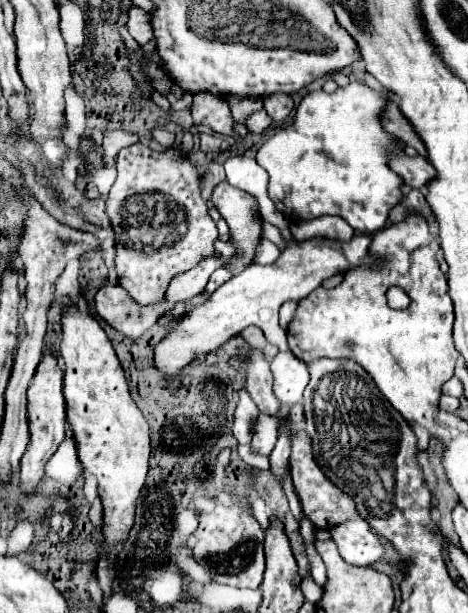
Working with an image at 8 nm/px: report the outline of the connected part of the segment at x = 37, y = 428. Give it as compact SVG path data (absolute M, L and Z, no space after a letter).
M44 354L42 362L36 368L34 380L28 388L28 416L32 444L20 464L20 488L24 496L34 496L36 486L42 482L46 474L46 462L52 458L52 454L60 448L60 444L66 438L66 400L62 394L62 370L58 368L56 358L50 354Z

